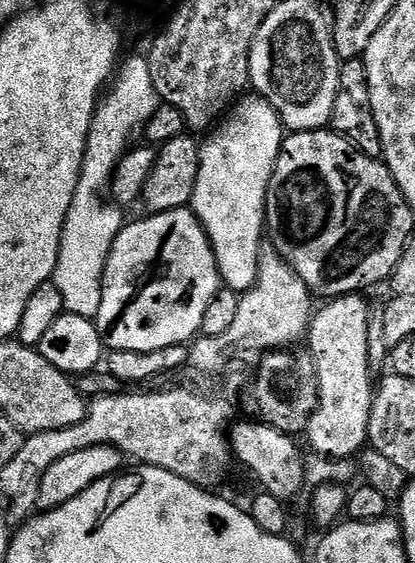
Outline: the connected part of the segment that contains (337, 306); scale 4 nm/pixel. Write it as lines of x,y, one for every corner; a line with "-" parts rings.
350,294
348,296
339,296
330,299
328,302
316,309
313,313
313,319
309,321
309,331
307,333
307,351
313,355
313,361
315,362
315,370
317,371
317,409
311,414
309,419
309,425
305,427
304,435
309,436
309,444
314,448
316,455
321,458
328,458
330,460
349,460
353,458
353,455
360,450
361,447
366,447
369,438
369,423
371,422
371,406
373,405
373,397
375,395
375,376
371,371
371,365
369,362
369,317
371,315
371,309
369,304
364,300
364,295

